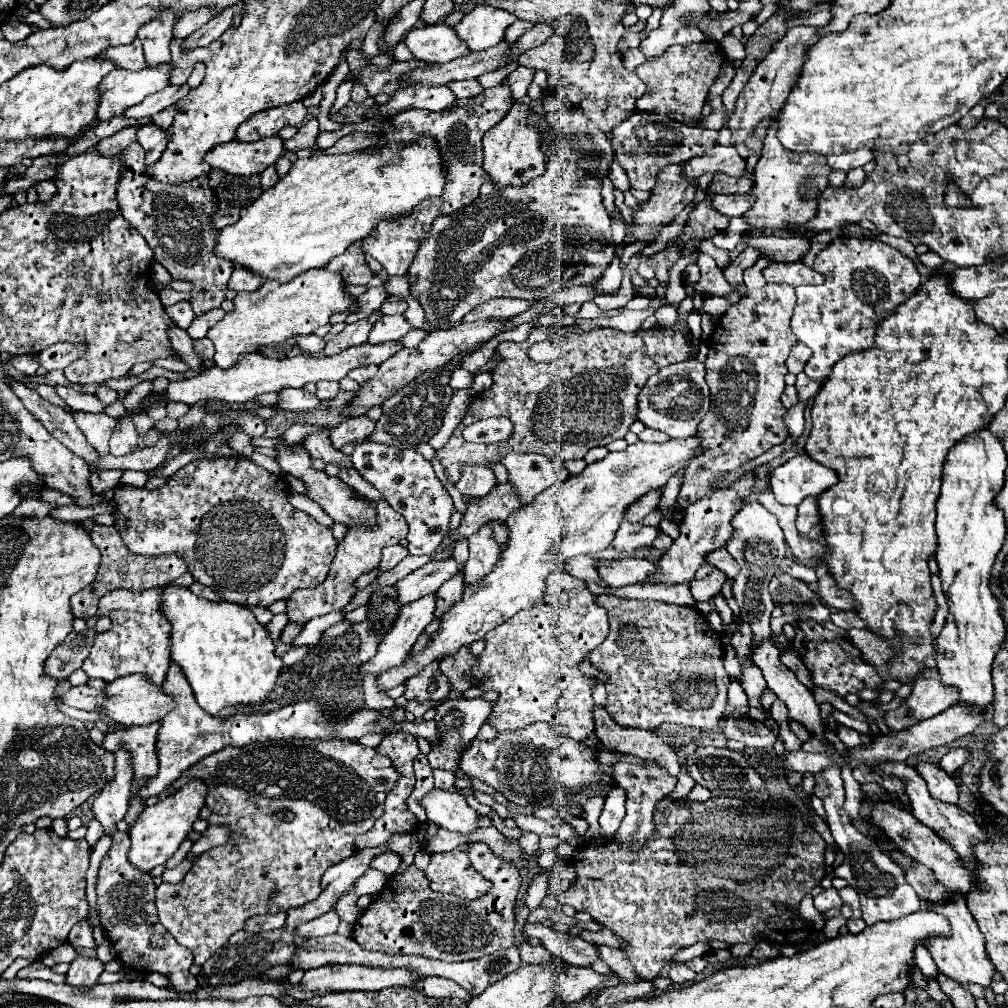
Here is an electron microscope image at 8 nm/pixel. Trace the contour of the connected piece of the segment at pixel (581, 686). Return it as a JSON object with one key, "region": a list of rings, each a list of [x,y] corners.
{"region":[[[555,570],[545,582],[547,588],[541,602],[487,632],[479,666],[469,674],[481,690],[499,692],[499,700],[487,718],[499,732],[545,720],[569,738],[587,740],[595,728],[591,716],[593,678],[583,676],[577,664],[587,660],[589,652],[605,640],[609,632],[607,612],[593,602],[585,582],[565,570]]]}

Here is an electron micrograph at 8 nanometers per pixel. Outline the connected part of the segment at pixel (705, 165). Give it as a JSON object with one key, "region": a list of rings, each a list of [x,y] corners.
{"region":[[[715,144],[711,152],[693,158],[685,164],[683,174],[687,178],[699,178],[705,172],[723,172],[729,176],[743,176],[747,170],[747,158],[741,158],[735,150],[735,146],[721,146]]]}

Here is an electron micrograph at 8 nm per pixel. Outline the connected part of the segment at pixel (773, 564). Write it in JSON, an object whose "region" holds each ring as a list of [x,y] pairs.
{"region":[[[749,500],[741,512],[735,514],[733,518],[733,536],[727,542],[727,550],[729,554],[733,554],[733,558],[741,564],[741,572],[733,582],[733,598],[741,608],[741,616],[749,622],[751,632],[753,632],[753,642],[749,646],[749,654],[745,656],[743,664],[755,666],[753,662],[753,650],[763,644],[769,642],[771,638],[771,626],[769,626],[769,618],[771,612],[775,608],[773,598],[767,592],[767,586],[771,582],[771,578],[781,570],[781,564],[787,556],[787,544],[783,538],[783,530],[779,528],[779,522],[775,520],[775,516],[771,512],[767,512],[757,500]]]}

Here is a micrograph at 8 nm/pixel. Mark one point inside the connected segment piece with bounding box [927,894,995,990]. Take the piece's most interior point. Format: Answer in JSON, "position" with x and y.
{"position":[962,957]}

